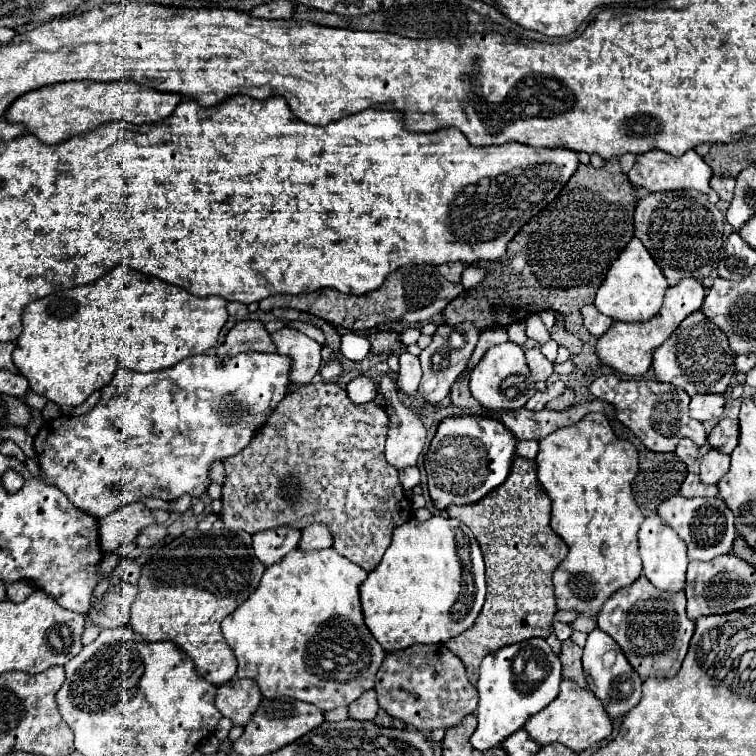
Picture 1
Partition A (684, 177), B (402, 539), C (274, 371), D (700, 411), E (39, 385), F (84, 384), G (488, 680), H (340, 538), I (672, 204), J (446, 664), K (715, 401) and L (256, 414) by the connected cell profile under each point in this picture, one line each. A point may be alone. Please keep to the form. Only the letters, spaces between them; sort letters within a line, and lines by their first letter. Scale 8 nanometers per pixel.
A
B
C L
D K
E F
G
H
I
J

